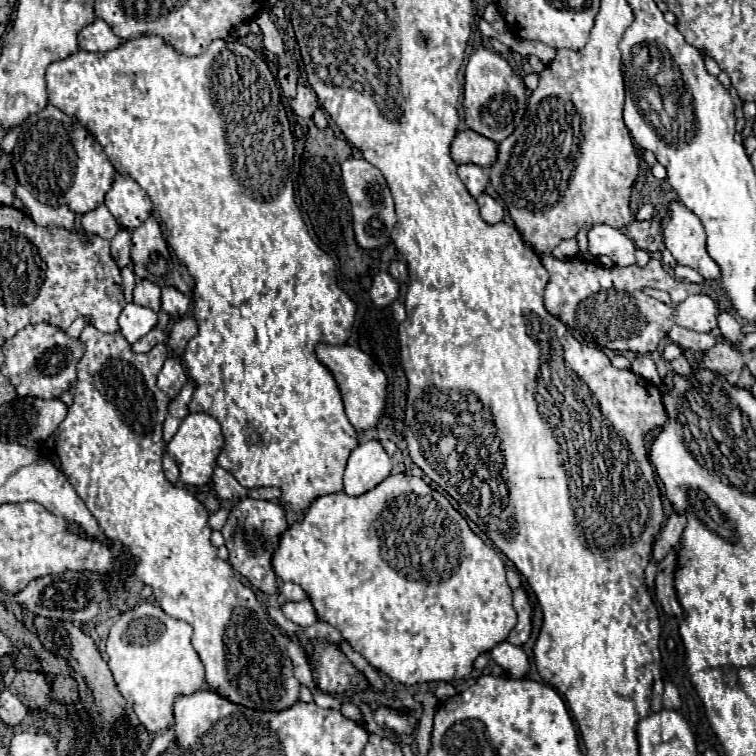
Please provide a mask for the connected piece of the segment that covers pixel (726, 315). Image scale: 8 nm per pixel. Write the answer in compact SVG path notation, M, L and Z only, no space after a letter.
M731 309L727 311L719 311L719 329L721 329L721 335L729 341L729 343L737 343L743 333L741 333L741 323L737 323L735 315Z

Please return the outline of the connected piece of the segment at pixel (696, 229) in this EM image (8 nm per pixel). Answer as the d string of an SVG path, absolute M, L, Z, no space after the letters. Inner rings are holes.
M681 201L669 203L669 219L663 221L665 247L677 259L677 265L695 269L705 281L719 279L719 265L711 261L705 249L705 229L699 217L691 213Z

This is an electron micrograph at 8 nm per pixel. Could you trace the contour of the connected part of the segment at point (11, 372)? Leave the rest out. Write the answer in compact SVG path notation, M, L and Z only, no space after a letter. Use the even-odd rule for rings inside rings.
M47 323L23 327L11 339L7 339L1 349L5 355L1 373L17 389L17 395L19 397L29 395L39 399L51 399L57 397L61 391L67 391L77 377L75 365L83 355L83 343L79 339L69 337L65 331Z

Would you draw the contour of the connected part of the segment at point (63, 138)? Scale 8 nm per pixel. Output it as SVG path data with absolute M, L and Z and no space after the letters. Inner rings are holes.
M47 105L21 125L17 147L11 153L11 165L19 185L27 187L37 201L51 207L67 205L77 215L103 205L115 177L115 169L95 137L79 121L53 105Z

